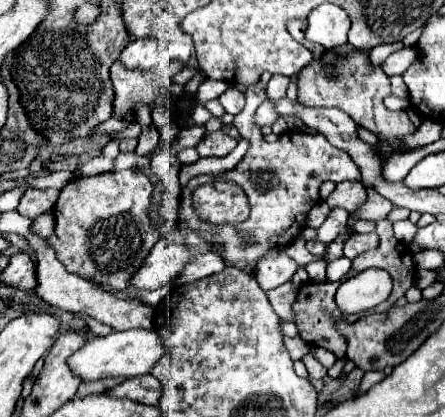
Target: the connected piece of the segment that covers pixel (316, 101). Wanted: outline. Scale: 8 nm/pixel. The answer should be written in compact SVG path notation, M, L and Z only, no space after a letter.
M291 19L287 21L287 29L289 33L303 43L305 47L311 49L313 53L313 61L299 71L297 77L297 87L299 87L299 101L303 101L305 107L337 107L345 113L349 113L355 123L371 133L375 133L383 145L381 149L387 149L387 145L397 139L397 137L405 137L411 135L415 131L413 123L409 121L409 117L405 113L393 113L383 105L383 99L391 93L391 85L389 85L389 77L383 73L381 67L373 67L369 61L369 55L365 51L347 51L347 53L339 53L337 55L337 63L335 63L335 79L329 79L323 73L323 55L327 53L327 49L323 49L323 45L311 43L305 39L305 31L307 31L307 21L305 19Z

